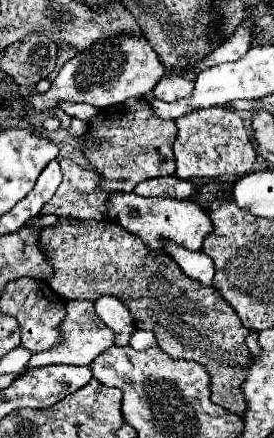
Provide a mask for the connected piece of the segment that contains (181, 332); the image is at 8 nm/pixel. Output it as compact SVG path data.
M58 218L56 224L40 232L40 246L54 268L54 274L48 280L48 286L62 296L64 300L92 300L100 296L114 296L130 310L134 326L138 330L150 330L158 338L158 346L172 358L186 358L198 362L210 374L212 402L222 404L222 408L244 416L246 400L242 394L242 382L250 364L250 350L246 346L248 328L242 326L234 308L216 292L216 288L202 286L200 282L184 276L180 266L168 254L150 254L148 246L132 232L124 230L110 218L104 220L76 220L76 218Z

